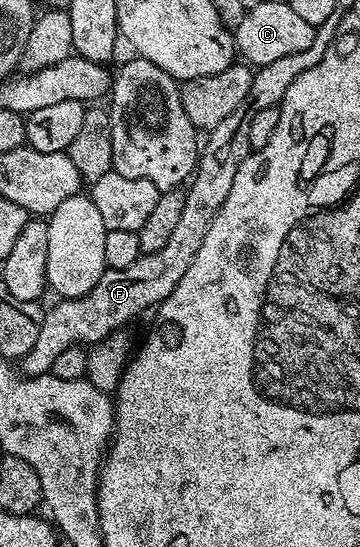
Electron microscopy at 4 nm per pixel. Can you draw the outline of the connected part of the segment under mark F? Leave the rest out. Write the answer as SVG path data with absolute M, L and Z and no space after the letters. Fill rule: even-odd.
M326 21L324 25L316 28L313 47L297 55L285 55L285 59L277 59L277 63L260 65L255 69L253 87L251 93L245 95L245 103L241 103L241 107L237 107L233 115L221 119L221 123L217 123L217 127L213 127L206 134L193 180L185 189L185 208L165 247L161 247L161 251L142 254L124 269L108 268L101 275L101 279L97 279L97 287L93 287L93 291L81 297L56 300L56 305L44 312L37 343L33 343L29 355L21 359L23 376L40 377L50 373L53 359L57 359L61 351L74 345L93 346L99 341L104 341L109 334L130 326L130 321L138 313L143 313L146 309L154 310L169 296L173 287L181 283L181 275L189 271L189 263L197 259L197 251L201 251L201 243L205 243L209 223L217 219L221 203L225 203L229 190L233 188L237 167L241 167L241 163L245 163L245 159L253 152L249 147L249 125L253 123L253 115L257 115L259 109L279 106L285 91L289 91L293 81L311 67L317 67L317 63L321 63L325 51L333 43L336 32L336 22Z

